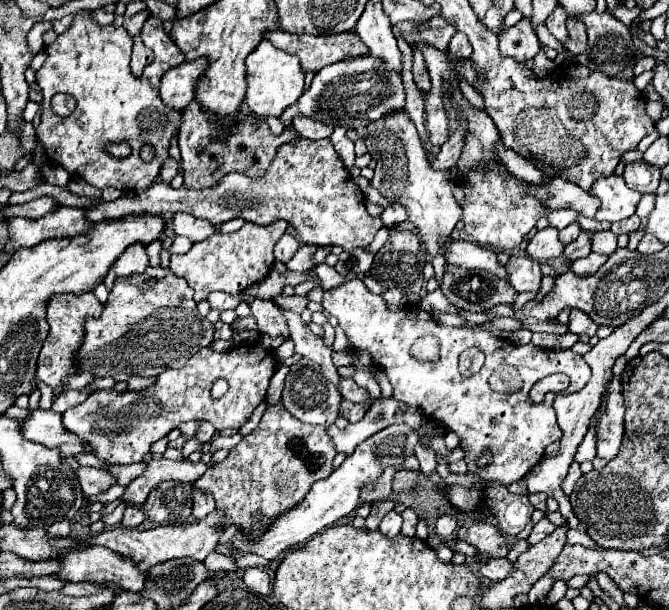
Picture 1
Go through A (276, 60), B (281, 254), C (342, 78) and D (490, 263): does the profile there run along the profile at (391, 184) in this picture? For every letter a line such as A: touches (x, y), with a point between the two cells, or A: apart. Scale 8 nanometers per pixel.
A: apart
B: apart
C: touches (388, 114)
D: touches (440, 242)

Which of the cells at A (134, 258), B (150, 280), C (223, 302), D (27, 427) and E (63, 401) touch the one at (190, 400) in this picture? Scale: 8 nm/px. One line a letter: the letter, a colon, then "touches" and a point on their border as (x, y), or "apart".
A: apart
B: touches (185, 363)
C: apart
D: touches (74, 433)
E: touches (78, 404)

